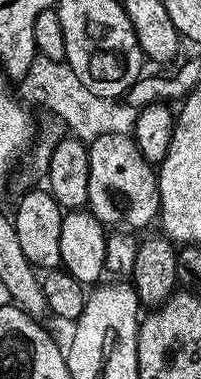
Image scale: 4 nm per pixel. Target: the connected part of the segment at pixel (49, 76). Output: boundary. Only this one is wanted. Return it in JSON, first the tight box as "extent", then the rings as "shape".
{"extent":[17,54,133,143],"shape":[[[40,54],[32,59],[31,67],[18,82],[17,93],[27,105],[43,105],[53,111],[66,130],[70,130],[70,136],[84,143],[93,142],[99,136],[116,131],[123,125],[128,126],[133,115],[132,110],[121,107],[120,102],[91,93],[68,63],[53,61]]]}

